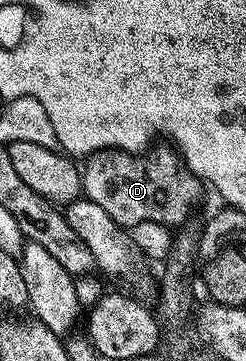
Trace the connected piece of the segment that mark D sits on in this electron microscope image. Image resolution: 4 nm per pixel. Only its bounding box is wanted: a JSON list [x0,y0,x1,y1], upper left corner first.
[81,146,201,229]

